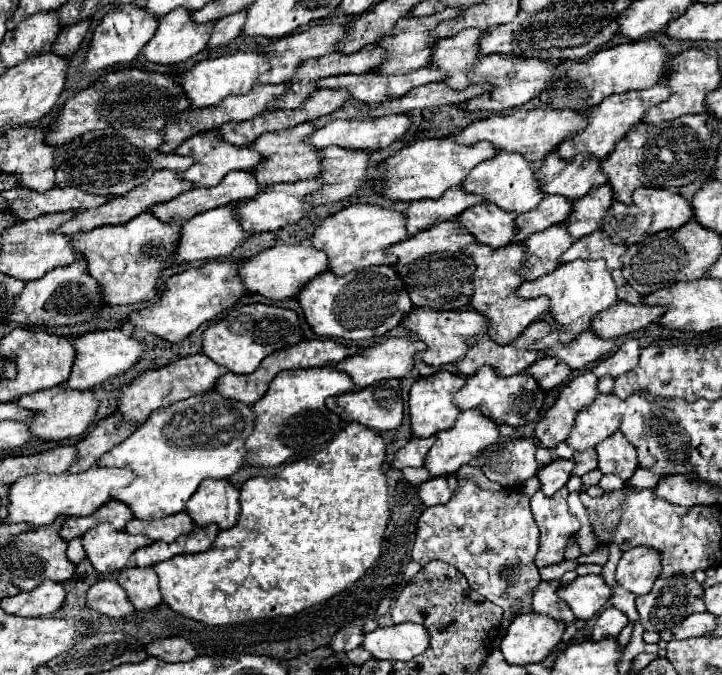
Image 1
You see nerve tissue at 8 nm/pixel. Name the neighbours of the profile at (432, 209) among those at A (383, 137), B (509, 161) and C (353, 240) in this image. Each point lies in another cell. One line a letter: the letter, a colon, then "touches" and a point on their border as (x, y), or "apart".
A: apart
B: touches (472, 193)
C: touches (405, 224)

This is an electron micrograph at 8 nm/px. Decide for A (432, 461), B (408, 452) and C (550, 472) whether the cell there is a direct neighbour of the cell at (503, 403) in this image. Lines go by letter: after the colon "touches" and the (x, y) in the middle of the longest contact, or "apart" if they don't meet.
A: touches (481, 414)
B: apart
C: apart

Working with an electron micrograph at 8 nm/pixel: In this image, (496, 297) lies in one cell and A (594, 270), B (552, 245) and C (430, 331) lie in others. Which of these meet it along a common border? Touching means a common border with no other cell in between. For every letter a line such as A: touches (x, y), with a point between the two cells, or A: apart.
A: touches (532, 297)
B: touches (523, 261)
C: touches (484, 316)

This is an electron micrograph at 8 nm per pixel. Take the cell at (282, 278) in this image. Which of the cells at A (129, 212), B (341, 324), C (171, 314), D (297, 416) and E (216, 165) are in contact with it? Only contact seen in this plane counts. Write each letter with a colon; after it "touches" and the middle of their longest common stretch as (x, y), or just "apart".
A: apart
B: touches (309, 280)
C: touches (240, 277)
D: apart
E: apart

